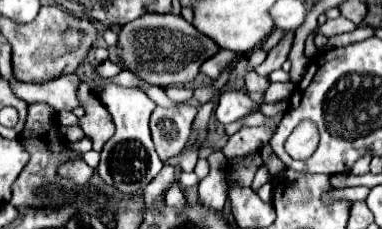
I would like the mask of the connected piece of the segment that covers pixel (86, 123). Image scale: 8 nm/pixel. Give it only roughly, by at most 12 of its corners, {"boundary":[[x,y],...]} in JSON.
{"boundary":[[85,82],[77,90],[85,108],[79,126],[101,151],[115,132],[107,108]]}

